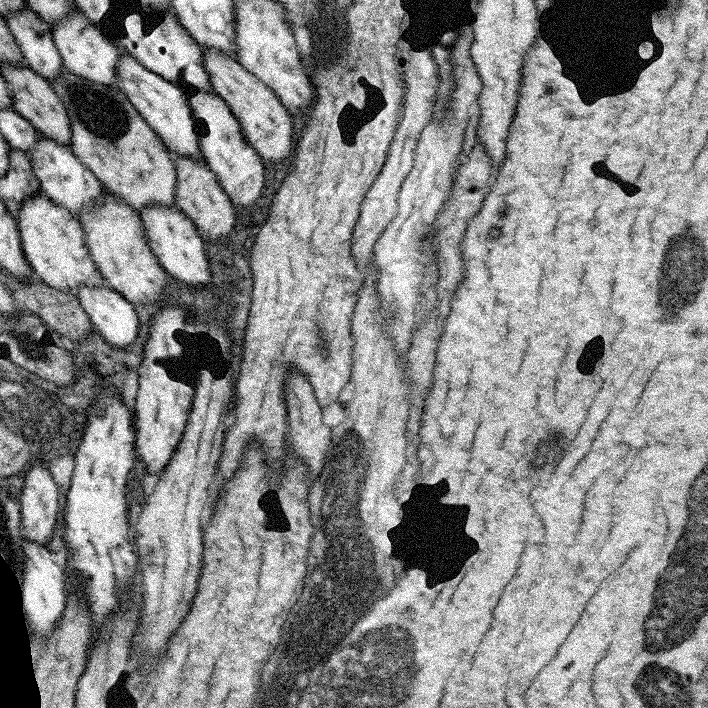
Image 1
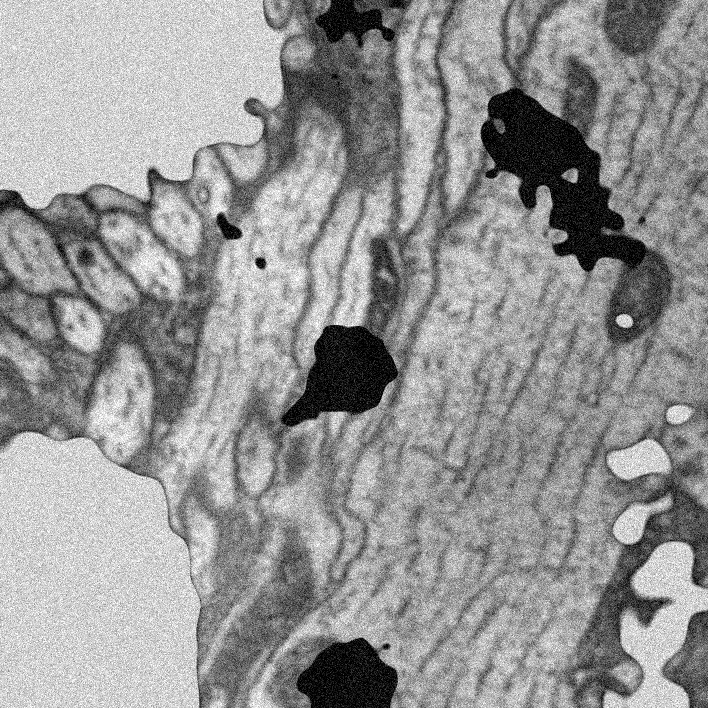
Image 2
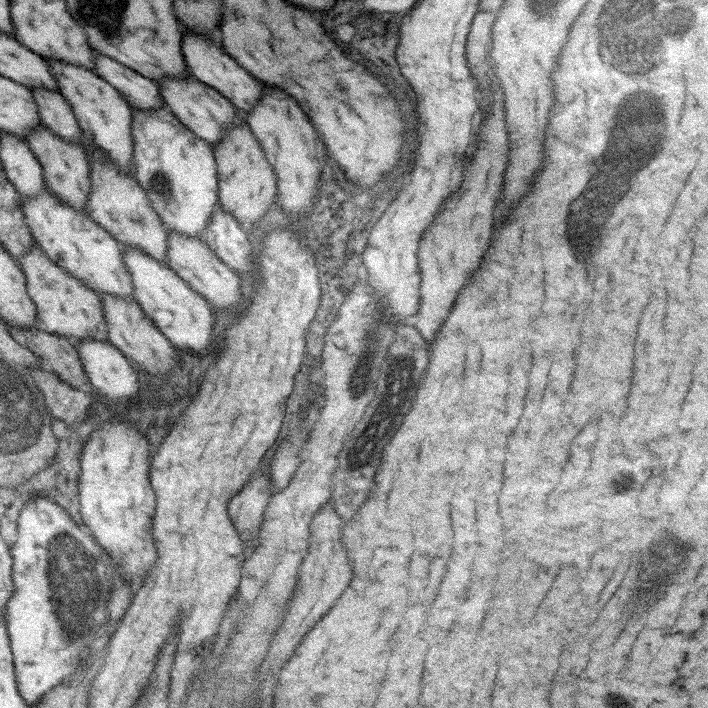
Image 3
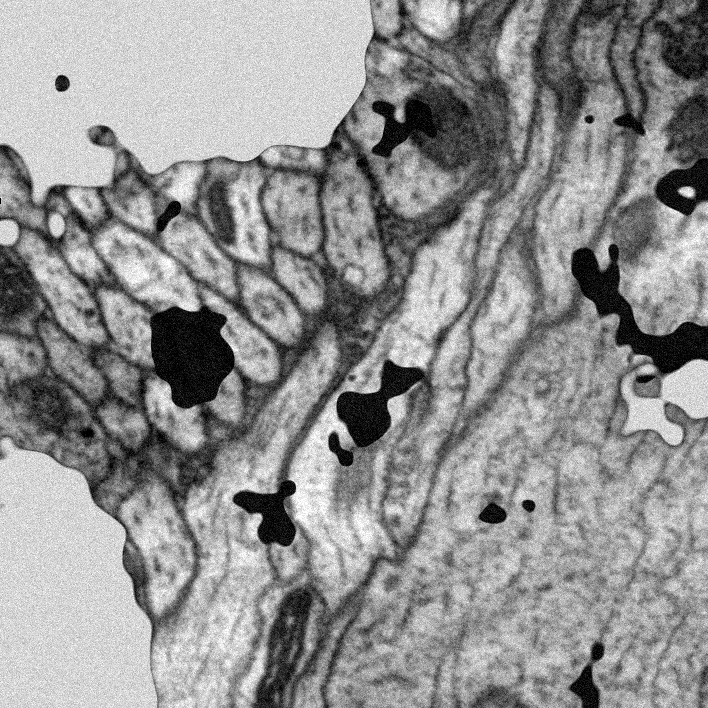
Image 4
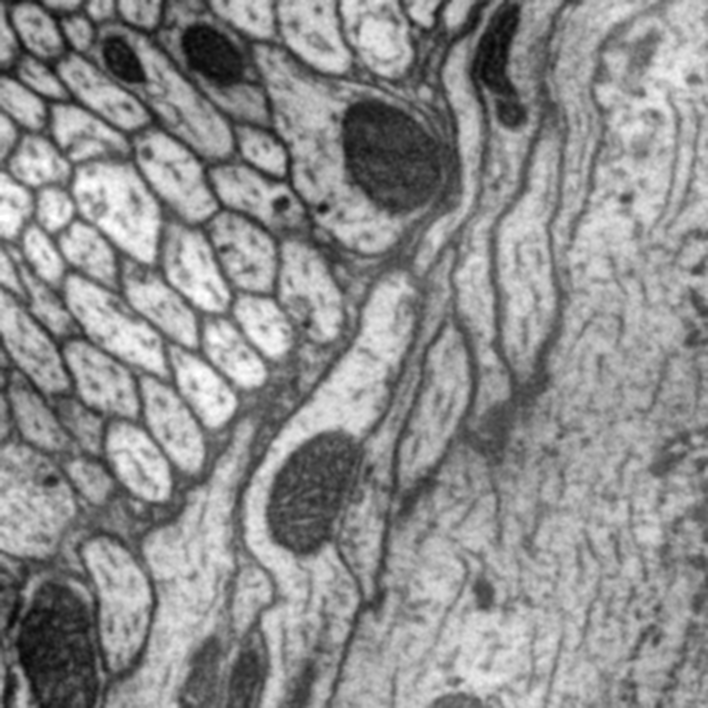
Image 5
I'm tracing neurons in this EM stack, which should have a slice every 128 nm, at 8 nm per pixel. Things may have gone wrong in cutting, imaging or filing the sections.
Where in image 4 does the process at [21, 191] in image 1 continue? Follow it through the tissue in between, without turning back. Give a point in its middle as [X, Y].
[75, 246]

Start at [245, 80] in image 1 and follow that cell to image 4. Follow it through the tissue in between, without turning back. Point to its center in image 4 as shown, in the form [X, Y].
[290, 199]

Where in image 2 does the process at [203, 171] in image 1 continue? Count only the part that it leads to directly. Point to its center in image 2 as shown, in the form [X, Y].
[175, 222]

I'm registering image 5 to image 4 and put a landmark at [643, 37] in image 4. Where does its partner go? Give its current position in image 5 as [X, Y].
[585, 56]

